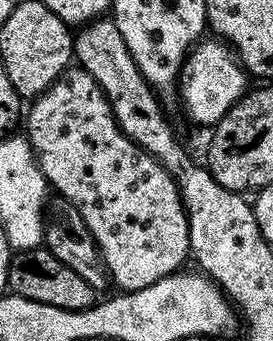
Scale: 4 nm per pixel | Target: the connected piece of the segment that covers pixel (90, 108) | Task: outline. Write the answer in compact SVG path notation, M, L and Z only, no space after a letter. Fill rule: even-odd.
M69 69L60 74L52 84L47 87L41 95L37 95L31 100L29 109L26 111L26 127L28 123L28 131L26 130L26 138L28 144L32 147L32 152L36 155L36 164L40 166L40 172L44 174L48 180L53 192L61 191L63 198L67 202L73 203L78 209L78 213L82 213L82 221L86 221L86 229L90 229L90 233L94 237L94 241L100 250L100 258L106 268L107 274L117 283L121 292L137 291L138 289L146 289L146 285L154 285L158 281L162 281L167 275L175 275L181 270L180 267L184 263L184 258L189 258L188 250L188 214L184 211L184 203L180 200L180 187L172 180L172 175L165 167L159 163L154 157L150 157L143 149L134 141L130 141L130 137L126 137L126 133L122 133L122 129L117 125L116 118L112 112L112 106L108 104L108 98L102 93L102 89L90 77L90 73L79 69Z

